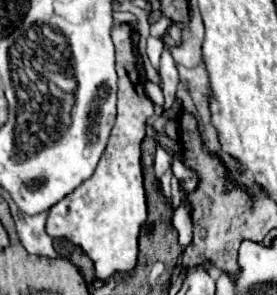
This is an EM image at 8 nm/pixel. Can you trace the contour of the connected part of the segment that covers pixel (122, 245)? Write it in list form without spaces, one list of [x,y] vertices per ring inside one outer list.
[[[118,23],[112,29],[116,45],[116,71],[118,71],[118,117],[104,149],[104,155],[94,171],[94,177],[66,195],[48,211],[46,233],[62,237],[78,245],[96,267],[96,279],[108,279],[114,273],[130,271],[136,267],[138,233],[146,221],[147,202],[141,168],[141,143],[146,133],[146,119],[154,113],[154,105],[140,81],[138,57],[132,45],[132,27]]]

